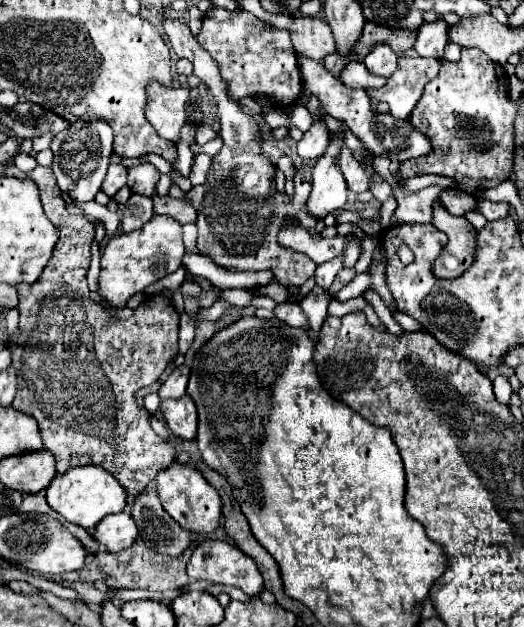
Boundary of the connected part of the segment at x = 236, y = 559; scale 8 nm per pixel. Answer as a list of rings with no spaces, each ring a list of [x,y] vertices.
[[[205,540],[205,542],[201,542],[193,550],[193,556],[191,556],[189,564],[187,564],[187,574],[193,580],[209,580],[213,584],[239,588],[247,596],[259,596],[259,592],[263,590],[263,576],[257,570],[251,556],[239,552],[239,548],[235,548],[235,546],[227,544],[227,542],[221,542],[221,540]]]

